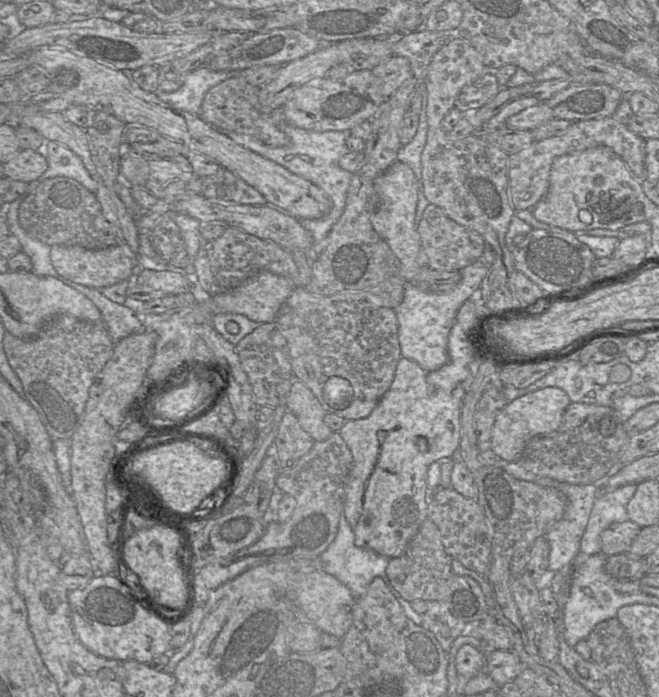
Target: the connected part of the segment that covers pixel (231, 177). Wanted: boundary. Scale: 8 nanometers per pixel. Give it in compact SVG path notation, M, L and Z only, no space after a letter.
M221 168L214 175L201 177L201 195L208 199L236 204L267 204L260 192L225 168Z

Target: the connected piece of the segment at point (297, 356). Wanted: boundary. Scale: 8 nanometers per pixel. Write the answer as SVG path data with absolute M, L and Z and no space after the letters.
M297 286L294 287L289 297L281 306L276 317L276 322L288 343L293 375L313 392L327 413L335 413L346 420L363 419L372 413L381 397L390 388L397 364L401 358L398 340L398 322L395 310L384 306L382 297L365 291L344 291L332 296L323 296L309 293L305 287Z

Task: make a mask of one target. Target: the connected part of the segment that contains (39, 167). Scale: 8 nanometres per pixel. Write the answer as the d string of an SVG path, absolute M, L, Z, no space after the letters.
M20 149L3 163L3 167L5 177L30 183L43 175L48 168L48 161L37 151Z

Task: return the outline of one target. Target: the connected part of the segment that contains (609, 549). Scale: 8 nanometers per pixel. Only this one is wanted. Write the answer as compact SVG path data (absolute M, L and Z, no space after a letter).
M630 520L611 524L601 533L601 553L607 557L627 553L640 530L641 527Z

